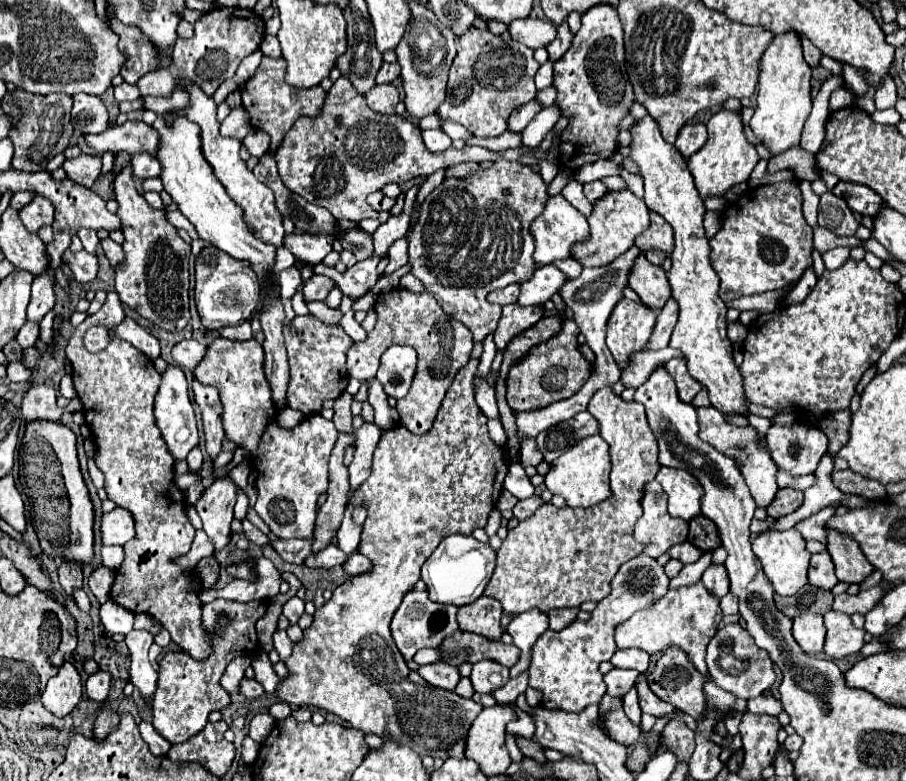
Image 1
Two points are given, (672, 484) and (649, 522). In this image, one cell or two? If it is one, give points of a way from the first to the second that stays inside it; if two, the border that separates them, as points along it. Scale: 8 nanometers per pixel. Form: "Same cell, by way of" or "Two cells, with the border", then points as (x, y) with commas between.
Two cells, with the border (655, 480), (658, 481), (662, 489), (667, 493), (670, 515), (689, 522)

